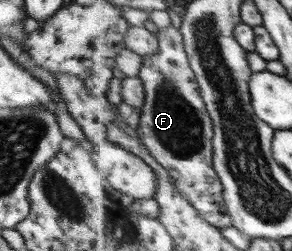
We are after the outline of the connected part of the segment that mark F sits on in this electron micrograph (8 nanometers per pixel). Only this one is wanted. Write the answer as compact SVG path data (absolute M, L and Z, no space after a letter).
M161 28L159 54L146 55L138 76L145 88L145 106L137 133L156 160L170 171L177 190L215 227L228 228L234 220L228 211L222 178L214 168L214 123L191 68L181 28Z

